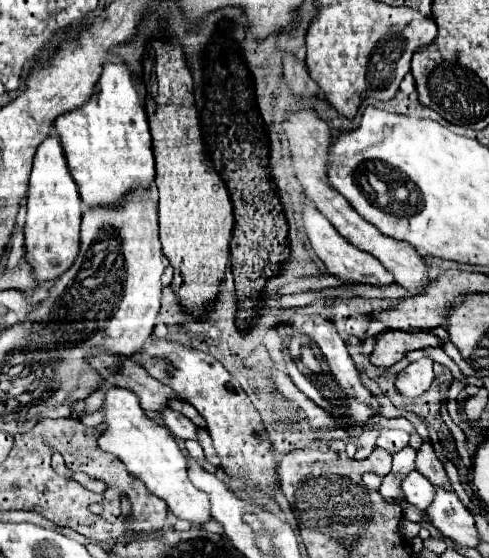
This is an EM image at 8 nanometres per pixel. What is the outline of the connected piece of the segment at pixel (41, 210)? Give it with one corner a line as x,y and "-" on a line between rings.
47,136
45,142
37,148
33,160
33,172
27,192
27,222
23,228
27,260
35,268
35,276
39,282
47,282
63,274
75,262
79,252
81,214
81,198
77,192
77,184
69,174
61,140
57,136

